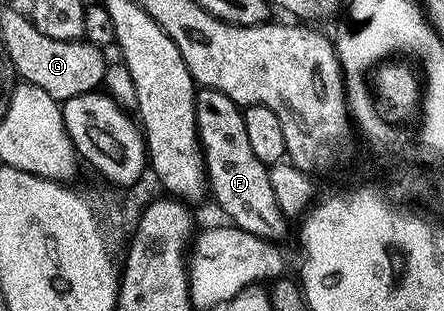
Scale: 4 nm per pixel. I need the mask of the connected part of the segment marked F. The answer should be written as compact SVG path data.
M197 90L197 135L205 153L205 173L211 198L221 205L232 225L266 240L281 240L289 230L287 214L276 202L269 179L270 167L255 156L247 141L247 128L242 107L222 90Z

